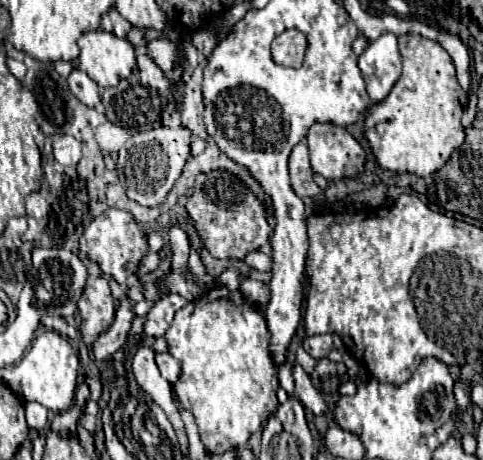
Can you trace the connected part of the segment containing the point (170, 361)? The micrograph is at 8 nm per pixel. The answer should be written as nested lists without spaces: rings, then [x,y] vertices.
[[[157,353],[155,361],[157,361],[157,365],[159,365],[161,375],[163,375],[169,383],[177,383],[177,381],[179,381],[181,363],[179,363],[173,355],[169,355],[169,353]]]

